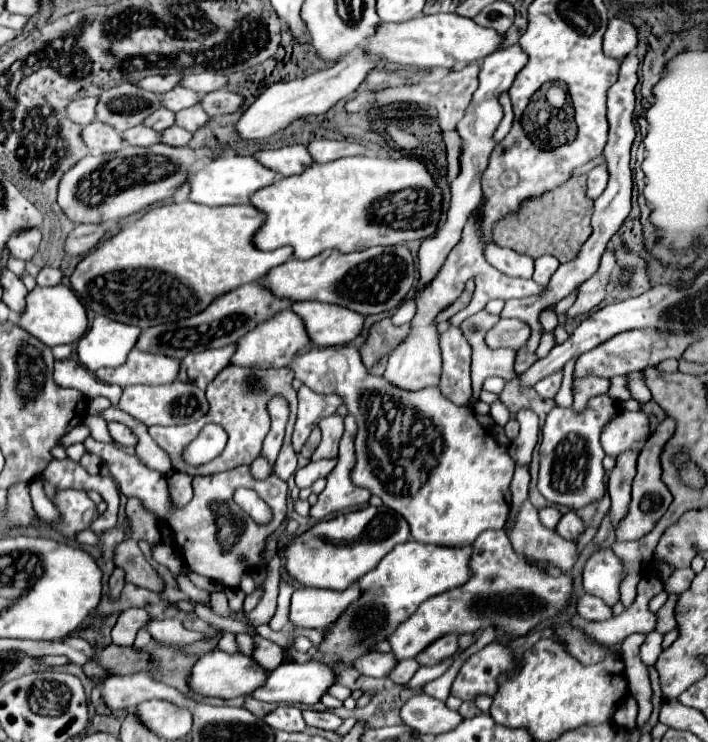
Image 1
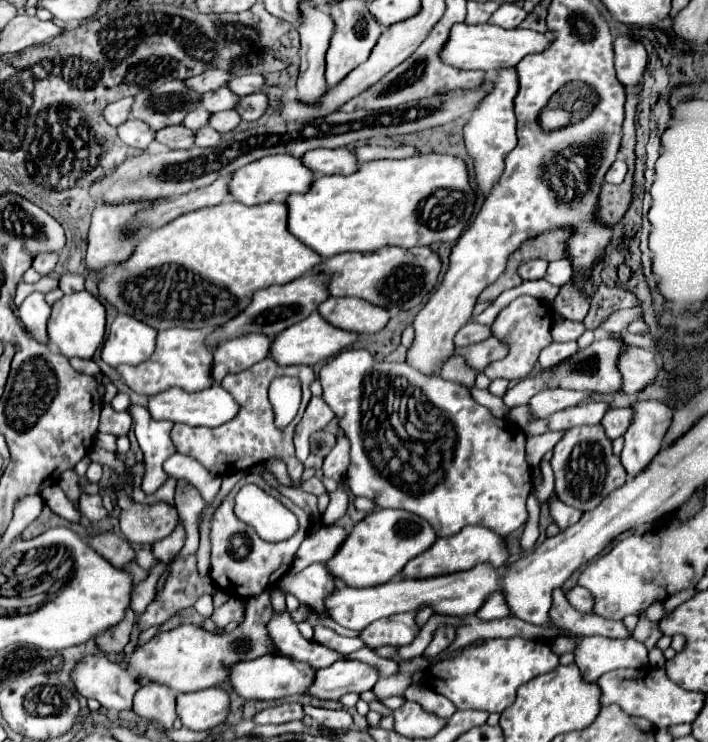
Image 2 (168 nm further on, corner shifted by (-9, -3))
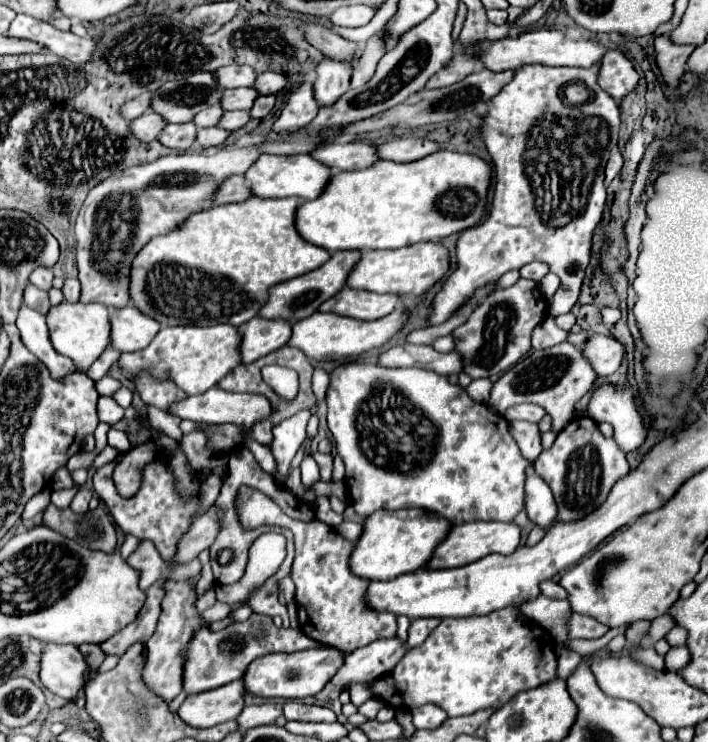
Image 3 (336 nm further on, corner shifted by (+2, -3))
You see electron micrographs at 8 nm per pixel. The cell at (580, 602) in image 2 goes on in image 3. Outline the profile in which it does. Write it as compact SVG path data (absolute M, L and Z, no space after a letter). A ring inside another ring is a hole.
M543 581L541 583L541 593L545 597L551 597L551 599L567 599L567 591L555 581Z

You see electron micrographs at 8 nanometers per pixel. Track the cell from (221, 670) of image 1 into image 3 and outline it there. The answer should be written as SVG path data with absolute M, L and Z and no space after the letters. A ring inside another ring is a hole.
M331 647L323 649L309 649L301 653L277 653L277 655L263 655L249 663L241 681L245 691L259 697L259 695L315 695L319 693L329 677L333 677L335 669L341 667L343 653Z

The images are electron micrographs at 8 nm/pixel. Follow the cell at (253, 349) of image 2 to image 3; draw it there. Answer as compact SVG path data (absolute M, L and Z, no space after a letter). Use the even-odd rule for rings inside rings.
M255 317L237 329L243 333L239 345L243 363L253 363L267 353L277 351L291 337L289 321L261 321L261 317Z

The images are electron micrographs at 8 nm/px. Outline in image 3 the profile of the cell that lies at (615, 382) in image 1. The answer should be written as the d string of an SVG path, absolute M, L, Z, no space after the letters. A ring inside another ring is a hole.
M591 335L589 341L583 345L583 353L599 377L609 377L619 369L625 347L613 337Z

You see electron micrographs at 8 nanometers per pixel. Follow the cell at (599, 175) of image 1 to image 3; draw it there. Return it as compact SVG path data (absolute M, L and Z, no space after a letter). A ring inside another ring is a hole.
M613 149L611 157L607 161L607 167L605 167L605 187L619 175L621 165L623 165L623 157L621 157L621 153L617 149Z

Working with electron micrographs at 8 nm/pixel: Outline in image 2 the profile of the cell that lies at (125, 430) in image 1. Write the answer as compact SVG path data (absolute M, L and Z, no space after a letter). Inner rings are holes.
M104 403L102 417L100 417L100 433L112 433L112 435L126 435L130 431L132 417L128 411L114 411L110 403Z

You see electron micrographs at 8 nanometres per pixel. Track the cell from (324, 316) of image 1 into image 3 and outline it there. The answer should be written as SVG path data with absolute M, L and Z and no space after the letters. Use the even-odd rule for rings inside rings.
M341 289L337 295L321 303L319 311L327 311L327 313L359 319L359 321L375 321L393 313L395 305L399 305L399 297L393 297L393 295Z

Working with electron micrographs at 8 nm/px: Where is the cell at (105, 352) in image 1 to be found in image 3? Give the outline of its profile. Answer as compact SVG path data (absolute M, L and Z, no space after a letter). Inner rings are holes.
M133 305L117 309L111 319L111 347L119 353L135 353L145 349L151 339L157 335L161 325L157 321L145 317Z

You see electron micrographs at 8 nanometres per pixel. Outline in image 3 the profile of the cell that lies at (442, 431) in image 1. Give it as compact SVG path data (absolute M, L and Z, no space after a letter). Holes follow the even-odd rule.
M351 361L351 363L343 363L337 365L331 373L329 373L329 387L327 387L327 427L335 437L335 447L337 447L337 455L343 459L345 463L345 483L349 487L349 497L351 497L351 505L355 507L355 511L363 517L369 517L373 511L377 509L407 509L407 507L419 507L423 511L435 513L443 519L447 519L453 525L461 525L461 523L469 523L469 521L513 521L517 517L519 511L523 511L525 507L525 495L523 495L523 479L525 479L525 465L529 465L529 461L521 455L515 439L509 433L509 423L503 415L493 413L493 409L489 409L483 403L473 401L467 391L459 385L451 385L449 379L445 375L427 371L427 369L389 369L389 367L381 367L377 363L359 363L359 361Z

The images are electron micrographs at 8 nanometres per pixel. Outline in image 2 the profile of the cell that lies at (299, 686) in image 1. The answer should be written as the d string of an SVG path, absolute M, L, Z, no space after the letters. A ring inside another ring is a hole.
M340 659L330 667L316 671L316 679L306 695L338 701L346 693L364 693L372 689L378 677L378 669L368 663Z

